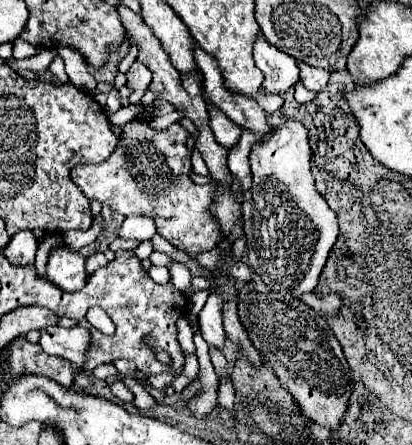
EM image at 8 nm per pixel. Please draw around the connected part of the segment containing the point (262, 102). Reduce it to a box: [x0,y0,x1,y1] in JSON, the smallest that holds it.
[253,92,284,114]

